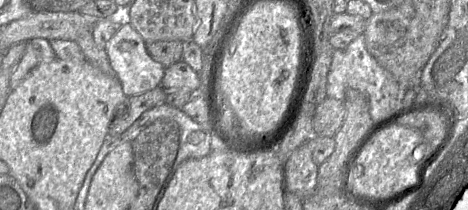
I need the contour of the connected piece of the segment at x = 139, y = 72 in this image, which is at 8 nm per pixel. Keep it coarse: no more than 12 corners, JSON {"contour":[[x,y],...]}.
{"contour":[[126,19],[105,50],[127,97],[161,86],[165,67]]}

